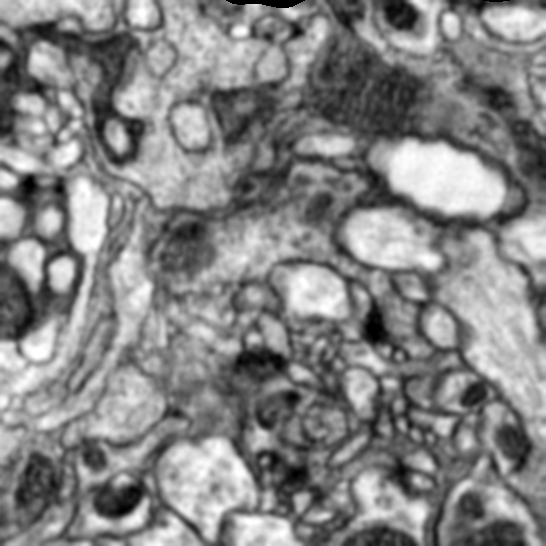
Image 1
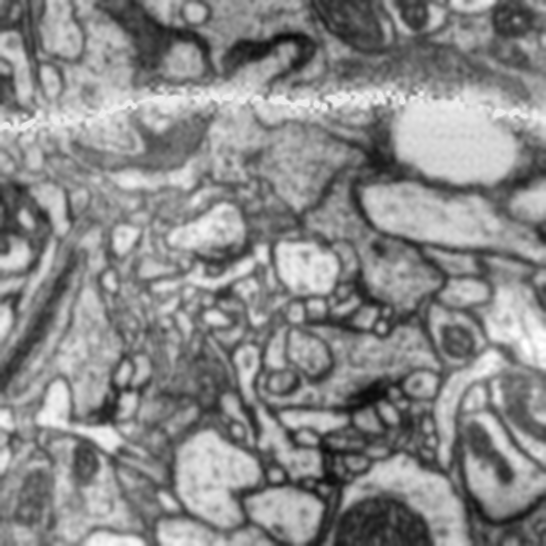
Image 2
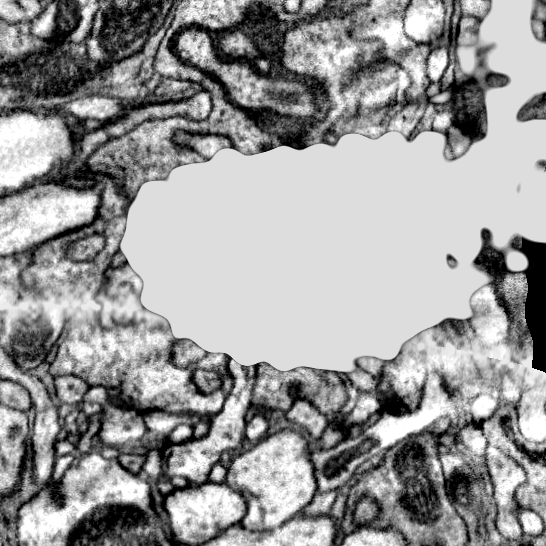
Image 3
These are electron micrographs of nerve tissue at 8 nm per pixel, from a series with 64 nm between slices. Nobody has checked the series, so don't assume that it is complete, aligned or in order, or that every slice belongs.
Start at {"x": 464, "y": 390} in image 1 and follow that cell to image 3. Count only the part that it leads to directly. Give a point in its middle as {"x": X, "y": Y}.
{"x": 28, "y": 333}

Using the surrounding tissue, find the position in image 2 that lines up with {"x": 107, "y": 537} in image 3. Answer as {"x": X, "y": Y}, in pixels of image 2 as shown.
{"x": 389, "y": 536}

